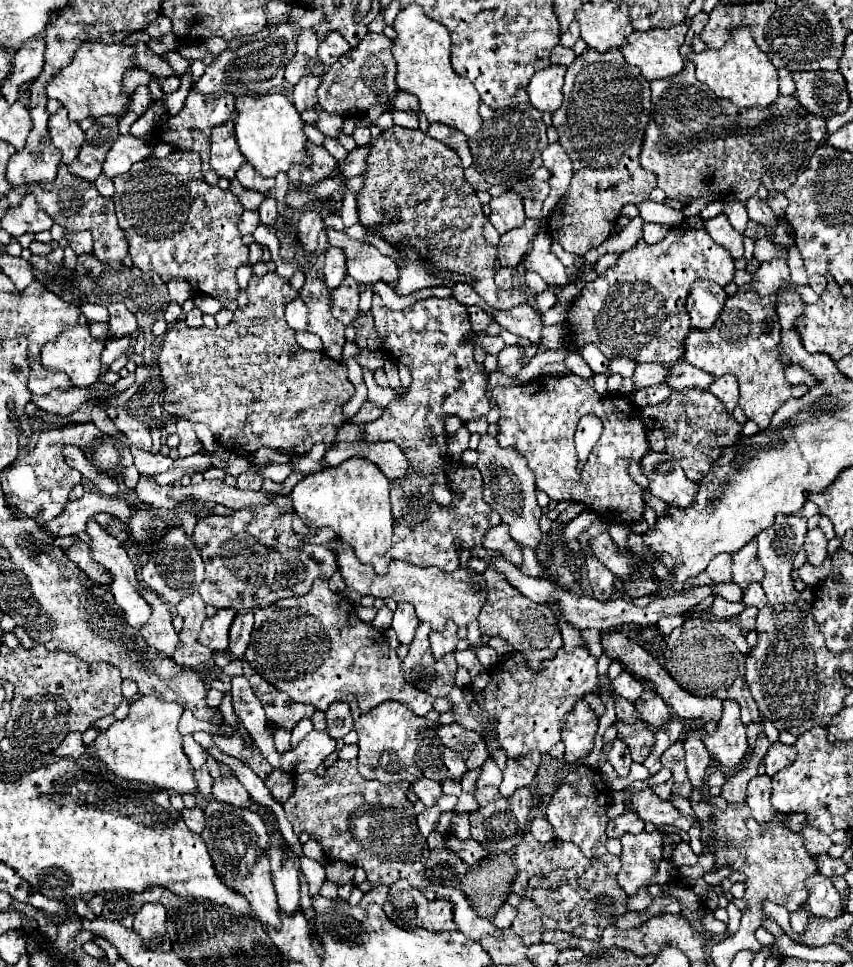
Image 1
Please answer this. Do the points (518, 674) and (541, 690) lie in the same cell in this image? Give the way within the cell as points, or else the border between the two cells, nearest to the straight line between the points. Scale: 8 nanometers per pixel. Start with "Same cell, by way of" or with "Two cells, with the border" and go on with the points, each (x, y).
Same cell, by way of (530, 679)

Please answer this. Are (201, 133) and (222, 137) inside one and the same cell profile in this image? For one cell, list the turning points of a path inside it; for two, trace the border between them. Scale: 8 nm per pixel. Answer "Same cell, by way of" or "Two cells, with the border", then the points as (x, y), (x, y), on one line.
Two cells, with the border (220, 178), (211, 168), (211, 134), (215, 126), (224, 124), (235, 114)

